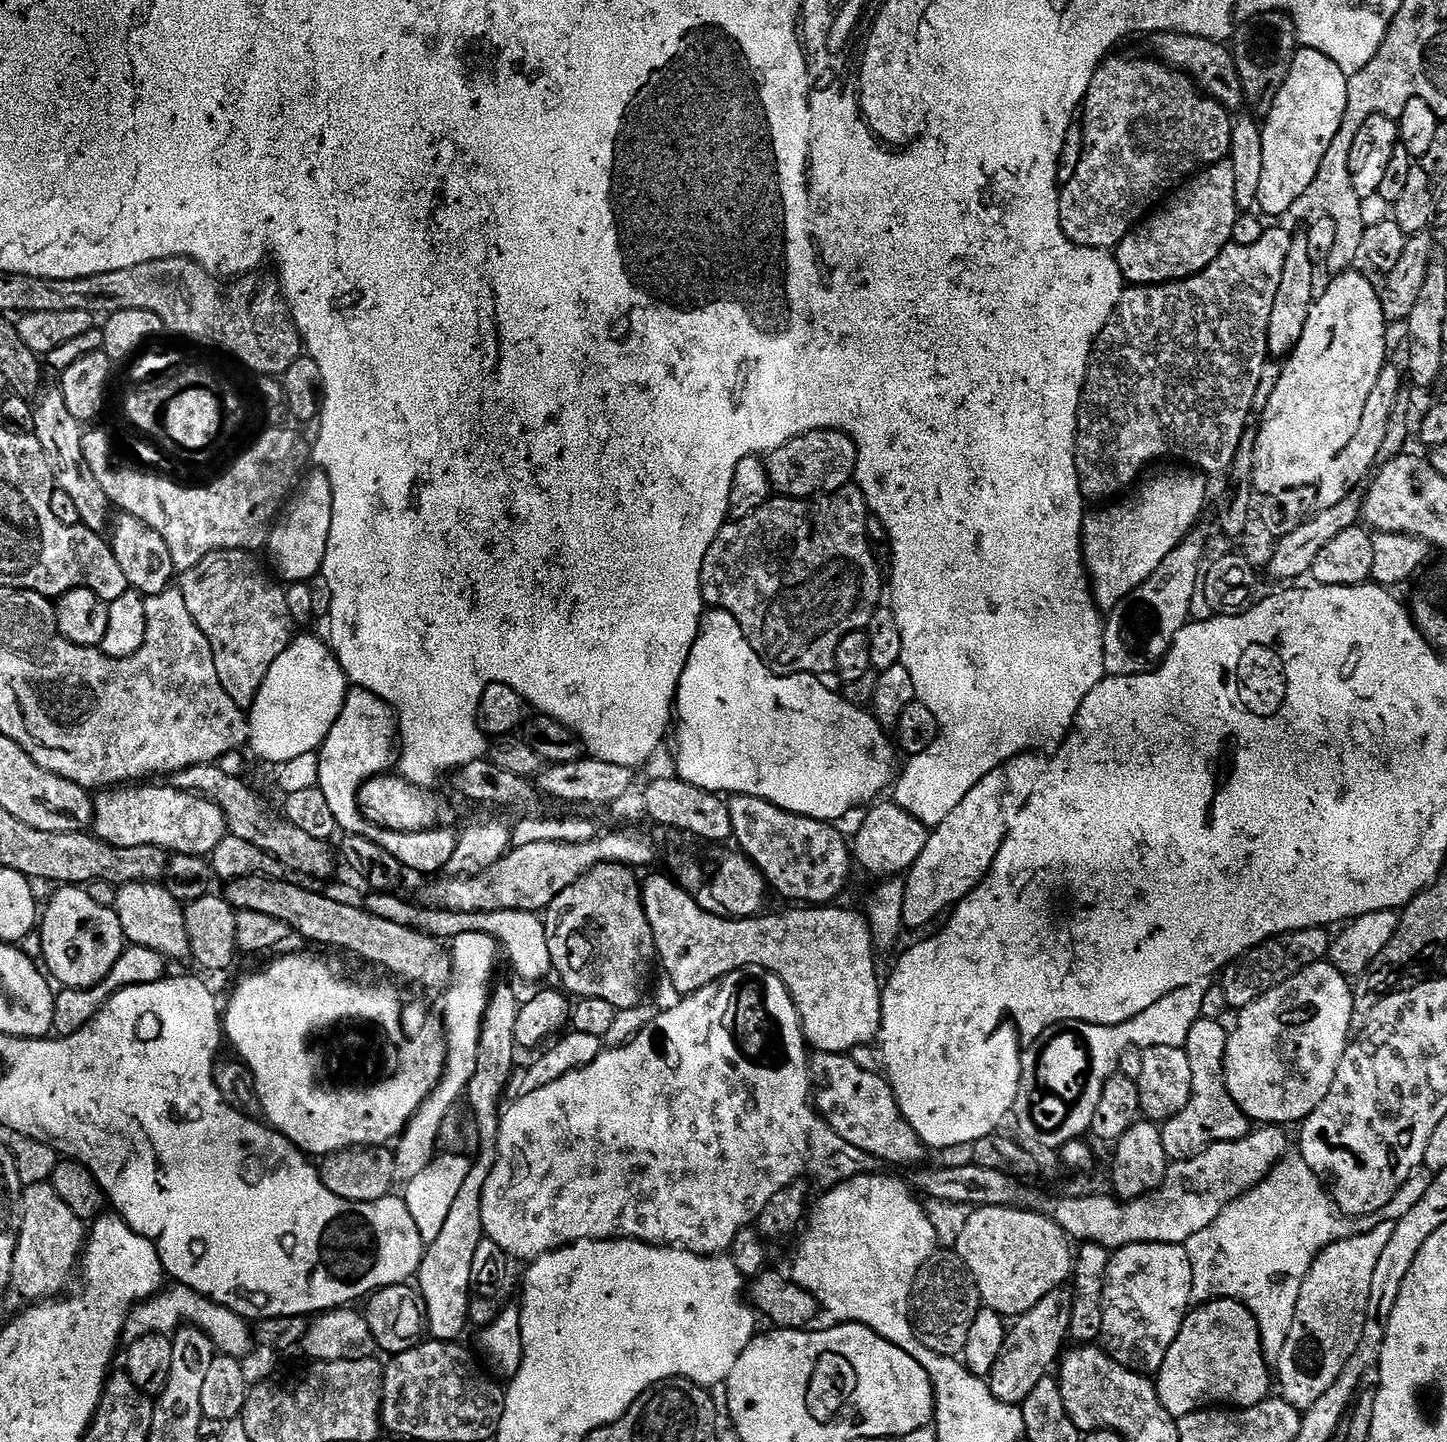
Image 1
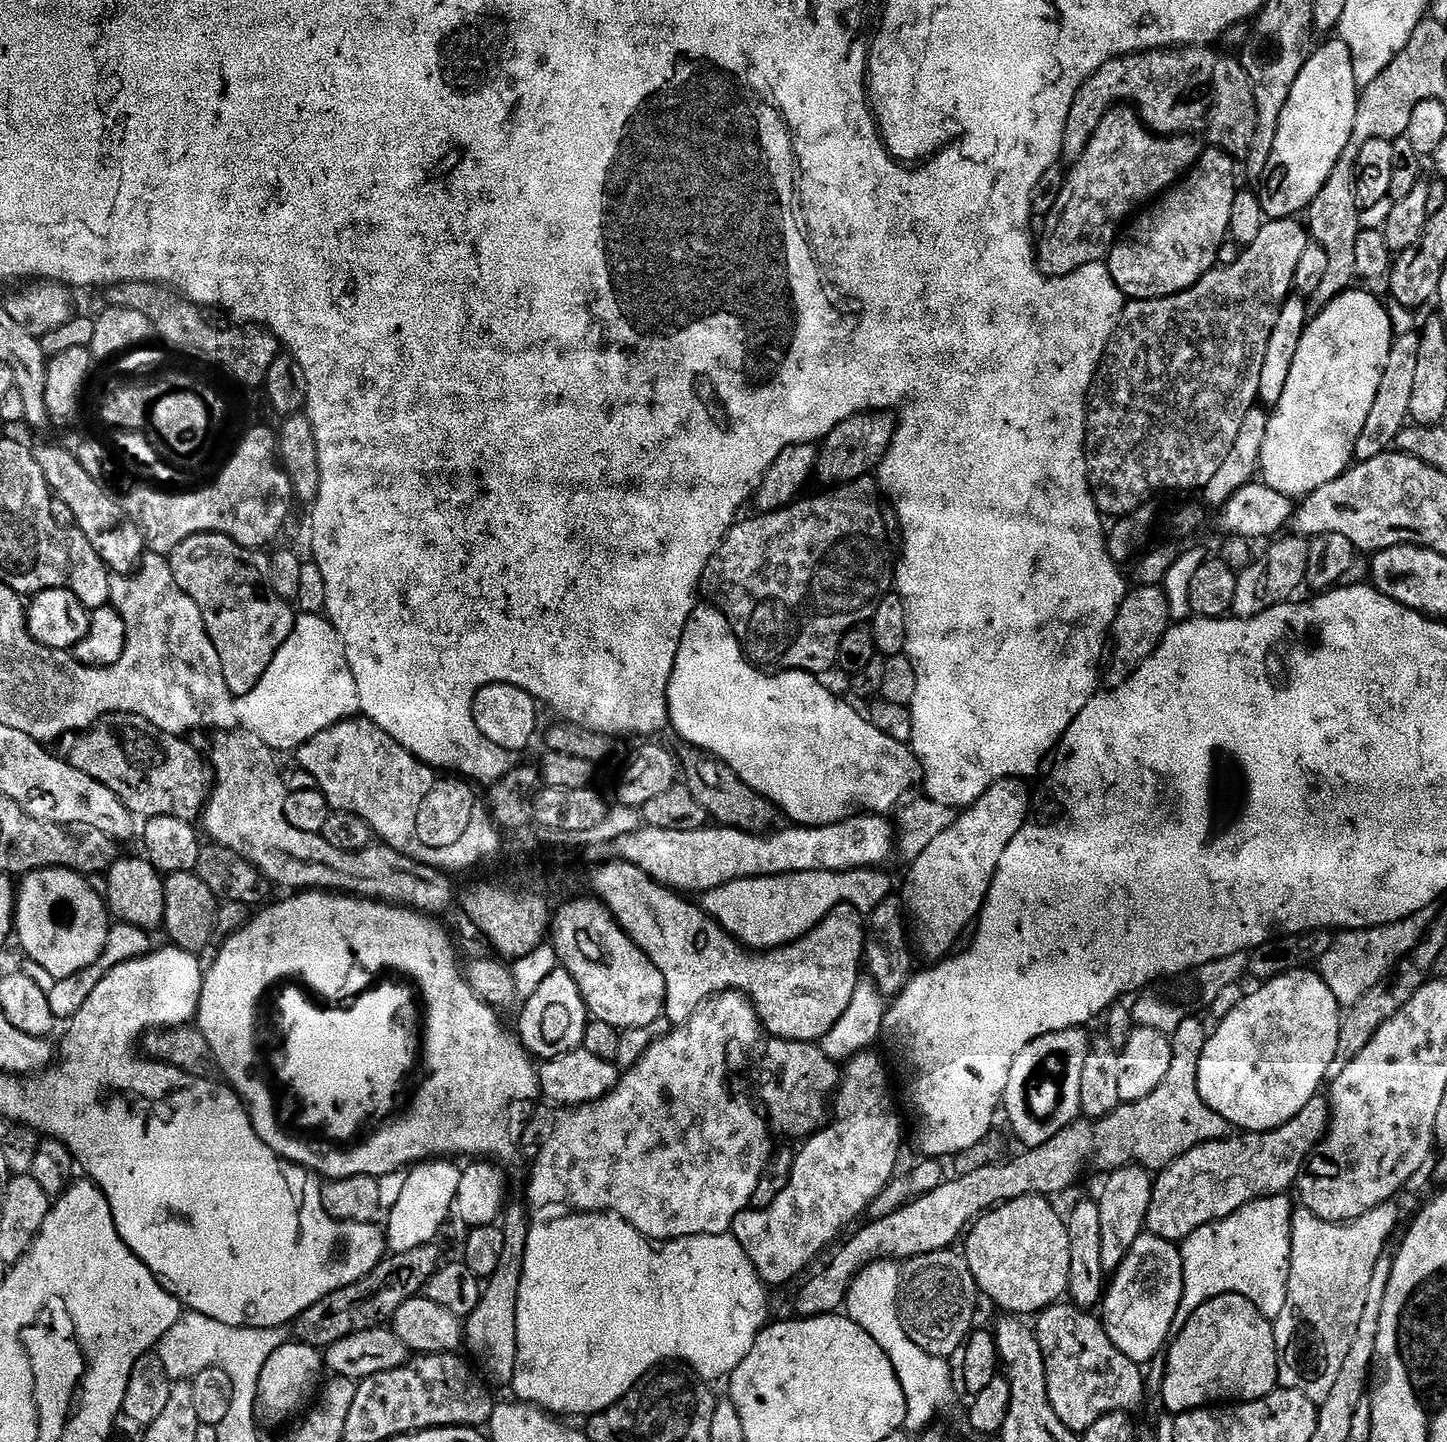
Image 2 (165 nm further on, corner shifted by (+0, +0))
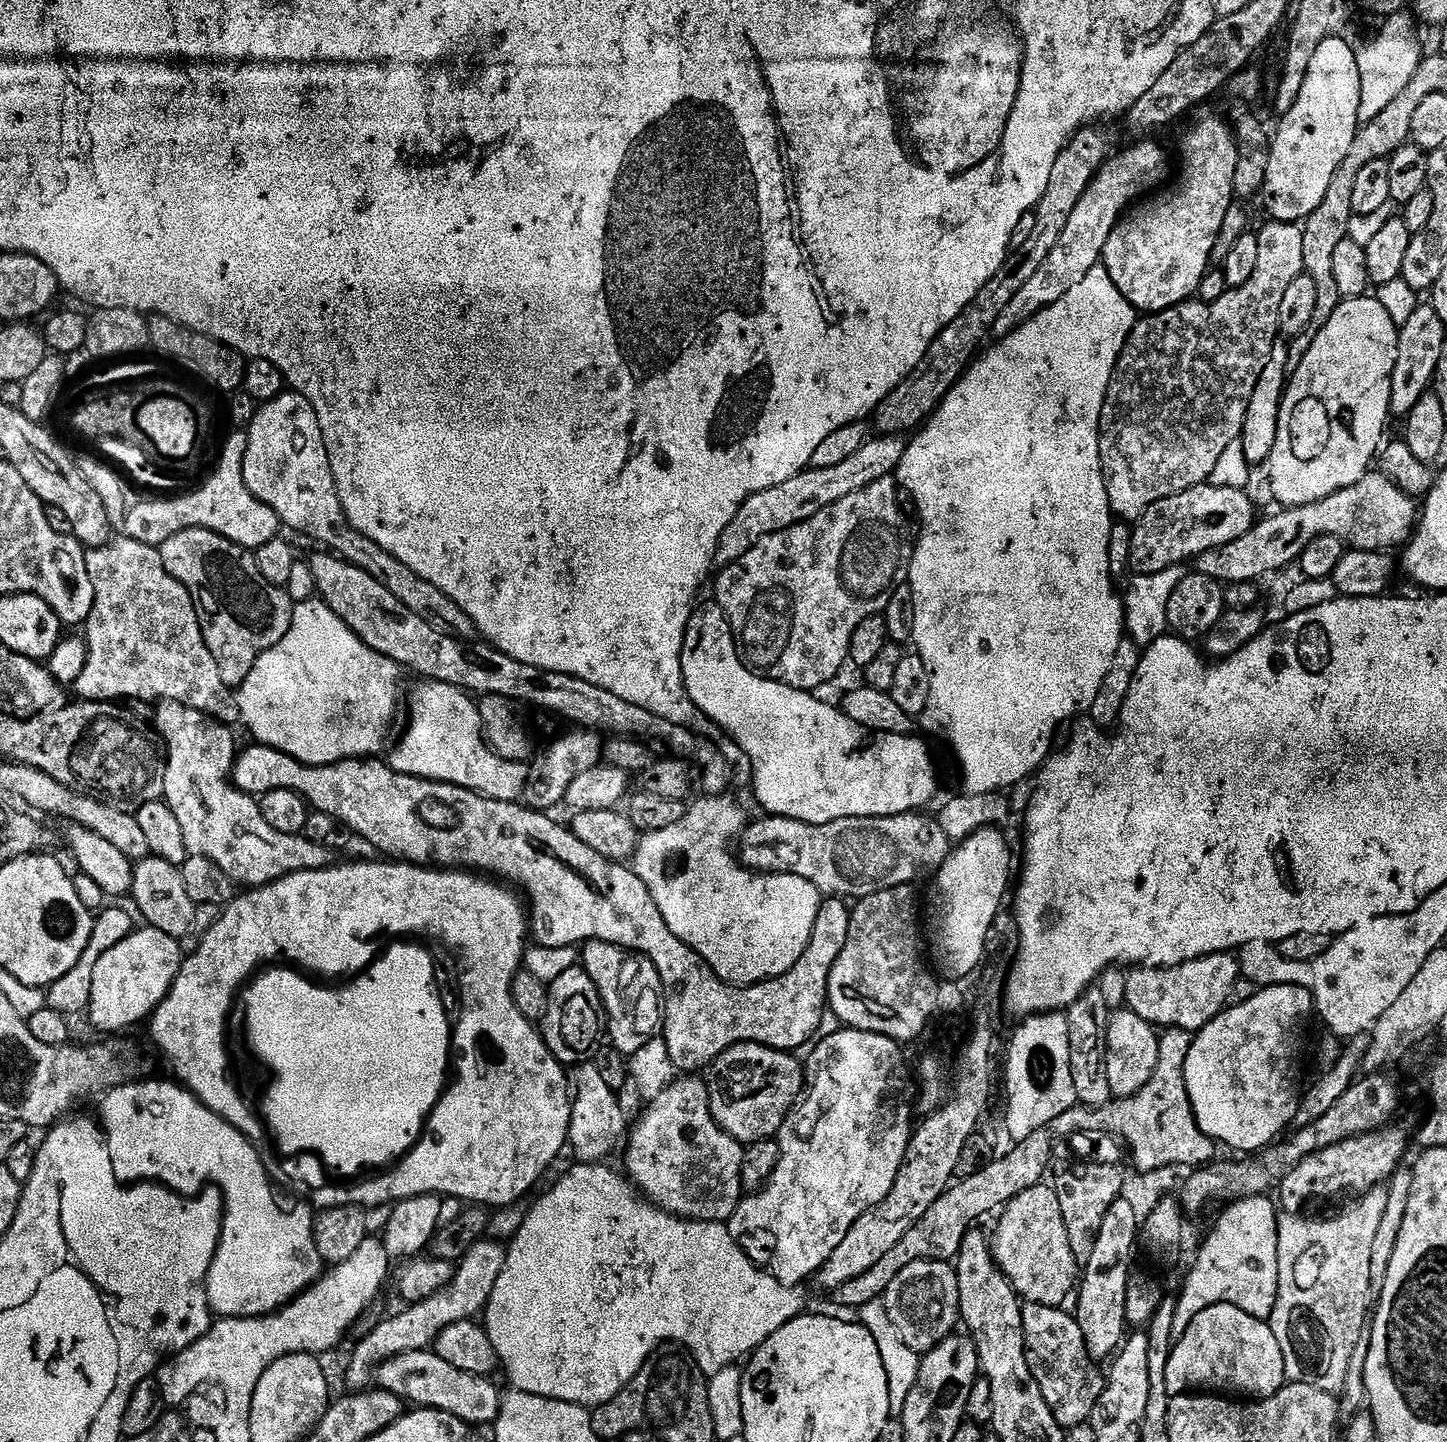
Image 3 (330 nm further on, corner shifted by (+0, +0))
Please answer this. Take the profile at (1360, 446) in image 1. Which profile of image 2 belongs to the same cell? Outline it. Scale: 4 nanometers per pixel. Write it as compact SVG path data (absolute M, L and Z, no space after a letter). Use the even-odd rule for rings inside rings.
M1415 331L1395 337L1390 350L1390 358L1386 358L1386 370L1382 374L1382 383L1378 385L1378 394L1374 398L1374 407L1366 417L1366 426L1362 426L1362 434L1358 434L1358 442L1354 453L1357 461L1369 460L1378 454L1389 451L1395 445L1398 434L1409 423L1410 397L1414 391L1414 373L1418 366L1418 346L1420 337Z

